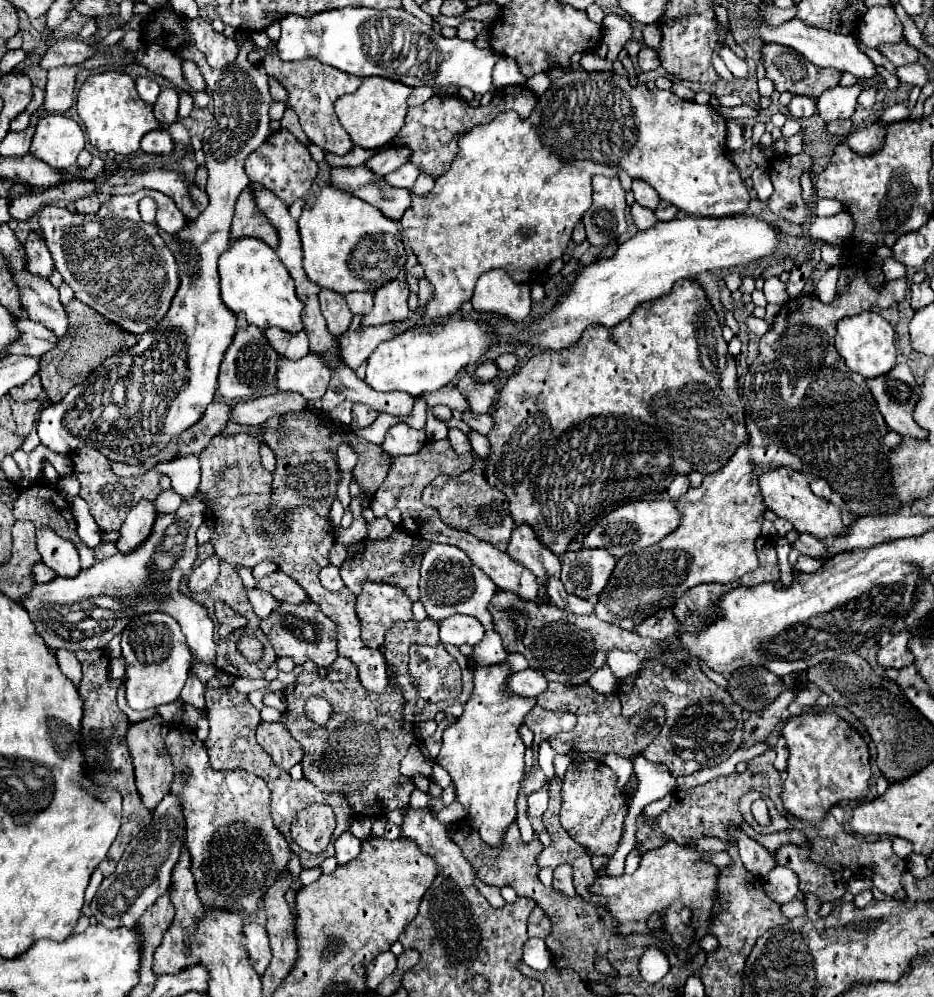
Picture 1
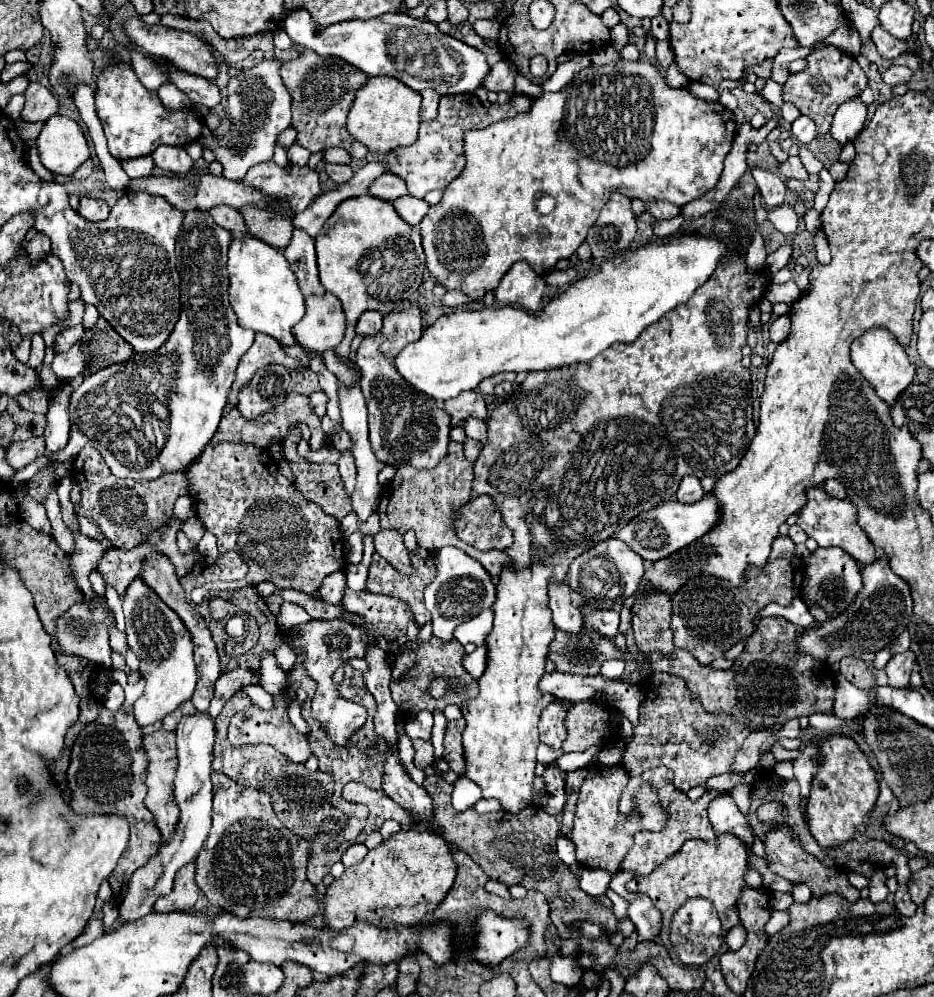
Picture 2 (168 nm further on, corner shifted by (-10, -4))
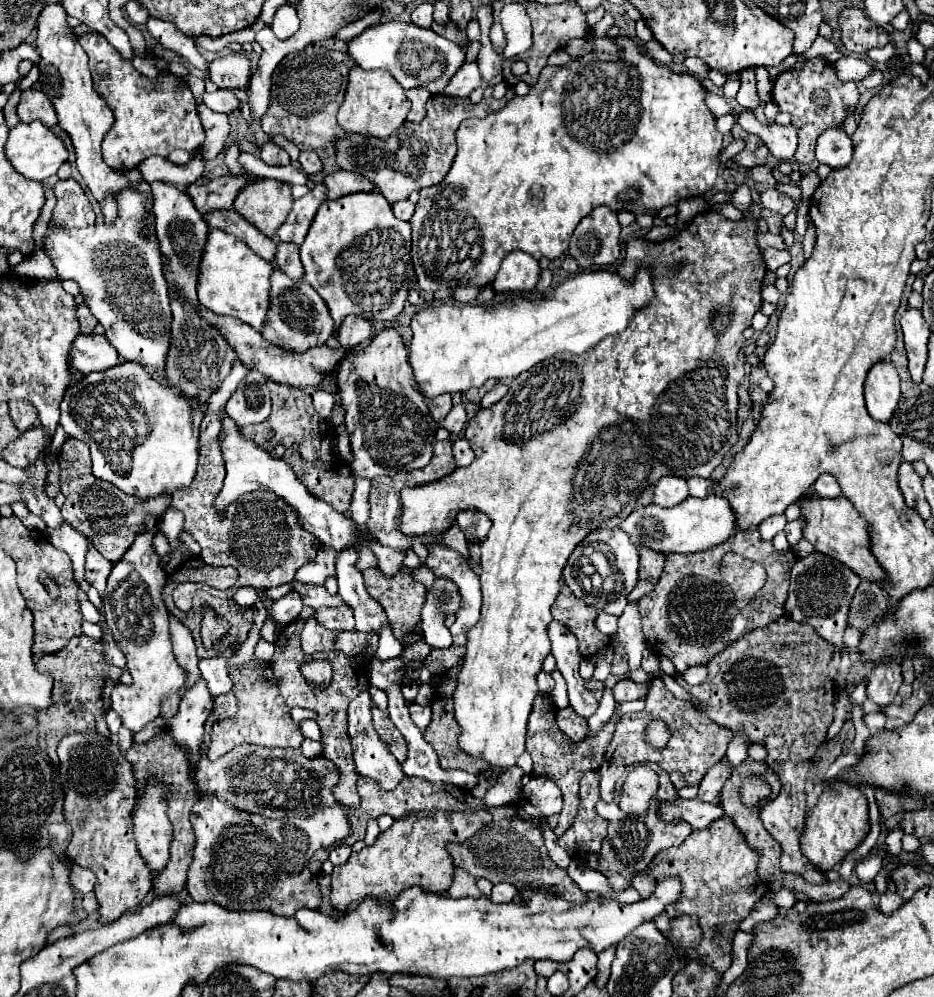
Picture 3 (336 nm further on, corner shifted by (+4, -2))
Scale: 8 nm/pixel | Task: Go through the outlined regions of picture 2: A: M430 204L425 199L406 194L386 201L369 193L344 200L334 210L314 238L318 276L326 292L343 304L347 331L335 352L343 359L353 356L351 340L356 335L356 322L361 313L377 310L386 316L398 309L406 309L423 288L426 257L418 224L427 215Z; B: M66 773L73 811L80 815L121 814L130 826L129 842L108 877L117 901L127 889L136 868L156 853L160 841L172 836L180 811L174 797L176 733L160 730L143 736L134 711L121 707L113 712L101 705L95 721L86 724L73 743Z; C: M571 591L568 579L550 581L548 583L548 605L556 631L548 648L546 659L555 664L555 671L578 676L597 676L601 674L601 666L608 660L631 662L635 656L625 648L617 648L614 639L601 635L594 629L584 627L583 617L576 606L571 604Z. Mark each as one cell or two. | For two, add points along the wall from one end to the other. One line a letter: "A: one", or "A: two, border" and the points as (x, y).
A: two, border (390, 201), (394, 211), (416, 228)
B: two, border (143, 736), (141, 745), (147, 756), (144, 779), (147, 791), (143, 802), (164, 838)
C: two, border (583, 626), (577, 632), (556, 629)

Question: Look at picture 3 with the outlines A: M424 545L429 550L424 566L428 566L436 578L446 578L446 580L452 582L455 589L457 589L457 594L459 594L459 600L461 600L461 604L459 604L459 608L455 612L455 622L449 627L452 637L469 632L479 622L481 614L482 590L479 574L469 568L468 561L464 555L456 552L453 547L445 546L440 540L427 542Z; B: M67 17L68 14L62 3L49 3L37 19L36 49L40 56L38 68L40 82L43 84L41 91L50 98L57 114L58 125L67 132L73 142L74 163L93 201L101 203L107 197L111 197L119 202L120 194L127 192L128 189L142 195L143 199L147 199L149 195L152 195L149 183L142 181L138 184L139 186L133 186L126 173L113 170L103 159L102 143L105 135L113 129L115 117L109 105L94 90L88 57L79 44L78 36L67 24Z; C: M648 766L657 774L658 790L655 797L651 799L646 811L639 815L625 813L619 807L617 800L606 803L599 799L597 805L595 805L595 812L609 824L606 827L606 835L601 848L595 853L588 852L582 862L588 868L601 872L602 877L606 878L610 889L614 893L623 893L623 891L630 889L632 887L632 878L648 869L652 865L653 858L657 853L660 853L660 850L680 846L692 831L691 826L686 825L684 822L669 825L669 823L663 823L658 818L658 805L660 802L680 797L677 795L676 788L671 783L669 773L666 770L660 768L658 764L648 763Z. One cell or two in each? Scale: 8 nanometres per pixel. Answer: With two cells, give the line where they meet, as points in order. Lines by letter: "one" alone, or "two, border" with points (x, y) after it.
A: one
B: one
C: one

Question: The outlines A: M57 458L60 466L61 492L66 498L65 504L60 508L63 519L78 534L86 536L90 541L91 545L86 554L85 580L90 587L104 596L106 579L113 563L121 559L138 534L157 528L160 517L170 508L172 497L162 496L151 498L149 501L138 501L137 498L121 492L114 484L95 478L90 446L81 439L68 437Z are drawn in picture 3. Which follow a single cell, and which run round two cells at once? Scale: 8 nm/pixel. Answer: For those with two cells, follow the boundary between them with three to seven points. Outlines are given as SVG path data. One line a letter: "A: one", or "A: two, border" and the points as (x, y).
A: two, border (91, 545), (102, 554), (112, 563)

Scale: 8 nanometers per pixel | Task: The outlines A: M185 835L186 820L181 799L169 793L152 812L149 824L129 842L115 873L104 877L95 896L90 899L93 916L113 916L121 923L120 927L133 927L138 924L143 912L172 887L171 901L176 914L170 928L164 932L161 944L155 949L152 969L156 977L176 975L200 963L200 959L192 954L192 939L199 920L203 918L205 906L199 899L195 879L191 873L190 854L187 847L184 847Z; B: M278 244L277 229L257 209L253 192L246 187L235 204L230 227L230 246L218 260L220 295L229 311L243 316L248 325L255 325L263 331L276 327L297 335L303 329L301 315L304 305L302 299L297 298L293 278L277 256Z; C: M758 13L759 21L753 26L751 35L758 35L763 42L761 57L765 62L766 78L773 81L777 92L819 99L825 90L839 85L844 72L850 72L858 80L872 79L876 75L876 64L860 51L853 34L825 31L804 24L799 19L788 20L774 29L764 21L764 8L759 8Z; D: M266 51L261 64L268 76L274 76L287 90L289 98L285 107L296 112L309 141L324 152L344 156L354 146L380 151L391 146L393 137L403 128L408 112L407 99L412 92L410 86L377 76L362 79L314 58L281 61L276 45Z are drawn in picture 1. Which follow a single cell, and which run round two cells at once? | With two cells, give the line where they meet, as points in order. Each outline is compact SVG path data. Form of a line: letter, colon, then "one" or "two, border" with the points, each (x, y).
A: two, border (183, 846), (176, 863), (172, 867), (171, 886)
B: two, border (230, 241), (243, 236), (257, 237), (275, 250)
C: two, border (763, 43), (781, 43), (801, 53), (815, 66), (834, 67), (843, 72)
D: two, border (362, 79), (354, 91), (344, 93), (333, 104), (334, 112), (340, 125), (354, 145)

